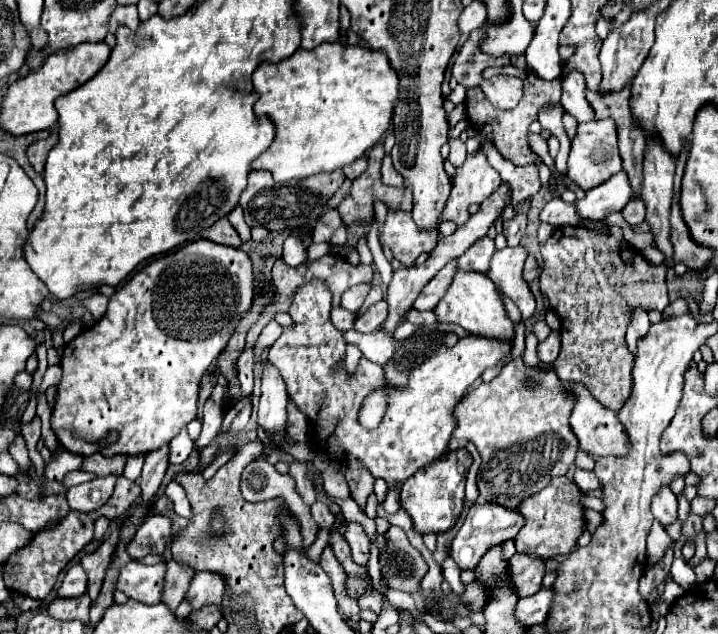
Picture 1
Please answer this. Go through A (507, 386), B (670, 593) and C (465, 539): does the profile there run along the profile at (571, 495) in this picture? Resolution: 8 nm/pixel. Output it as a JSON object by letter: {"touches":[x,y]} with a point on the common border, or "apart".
{"A":{"touches":[540,490]},"B":"apart","C":{"touches":[523,523]}}

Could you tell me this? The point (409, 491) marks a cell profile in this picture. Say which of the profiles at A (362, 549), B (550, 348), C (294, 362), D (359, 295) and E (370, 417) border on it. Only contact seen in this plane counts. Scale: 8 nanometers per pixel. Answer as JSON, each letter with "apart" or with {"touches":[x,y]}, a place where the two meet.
{"A":"apart","B":"apart","C":{"touches":[423,467]},"D":"apart","E":"apart"}

